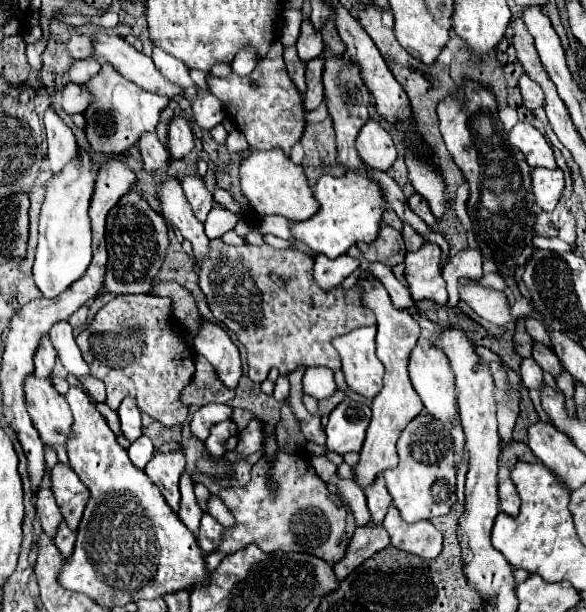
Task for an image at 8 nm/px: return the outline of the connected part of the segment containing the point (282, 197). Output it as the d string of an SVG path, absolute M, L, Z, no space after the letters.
M282 149L250 151L240 167L240 185L242 193L248 197L260 217L282 215L290 221L306 221L318 211L318 201L314 199L314 193L306 181L304 169L292 163L292 159L286 157Z

